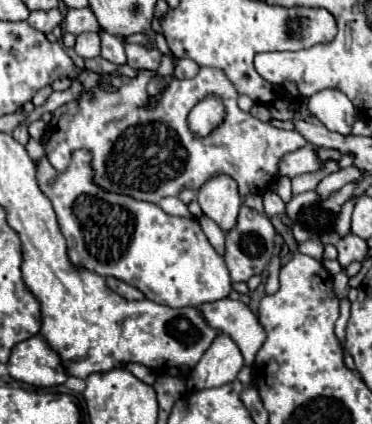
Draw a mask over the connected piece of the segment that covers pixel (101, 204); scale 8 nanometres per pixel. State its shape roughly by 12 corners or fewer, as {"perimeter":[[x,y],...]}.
{"perimeter":[[35,162],[75,268],[171,308],[227,298],[195,218]]}

